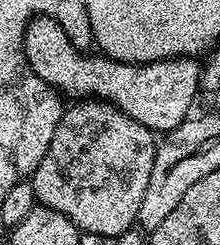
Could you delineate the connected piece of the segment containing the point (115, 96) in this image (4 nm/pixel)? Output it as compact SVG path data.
M35 16L30 20L29 25L25 28L24 49L31 70L35 70L35 74L39 74L39 78L43 78L43 82L47 82L52 88L57 89L62 97L107 100L131 118L135 118L135 122L147 126L154 134L164 134L175 130L175 126L188 120L194 111L193 99L196 98L197 92L199 93L201 88L202 65L196 59L178 56L176 60L156 60L150 64L124 64L118 60L110 60L104 54L89 56L93 54L86 54L84 51L78 50L69 41L67 29L50 16Z

